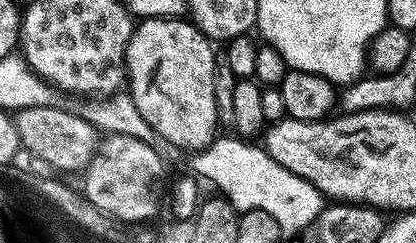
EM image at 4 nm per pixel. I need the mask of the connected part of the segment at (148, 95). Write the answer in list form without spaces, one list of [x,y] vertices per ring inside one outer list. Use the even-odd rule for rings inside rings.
[[[184,17],[142,18],[134,25],[133,35],[127,46],[125,69],[127,71],[127,92],[139,108],[139,116],[159,132],[181,152],[196,152],[210,146],[218,137],[217,105],[215,104],[215,64],[218,55],[213,54],[214,43]]]

